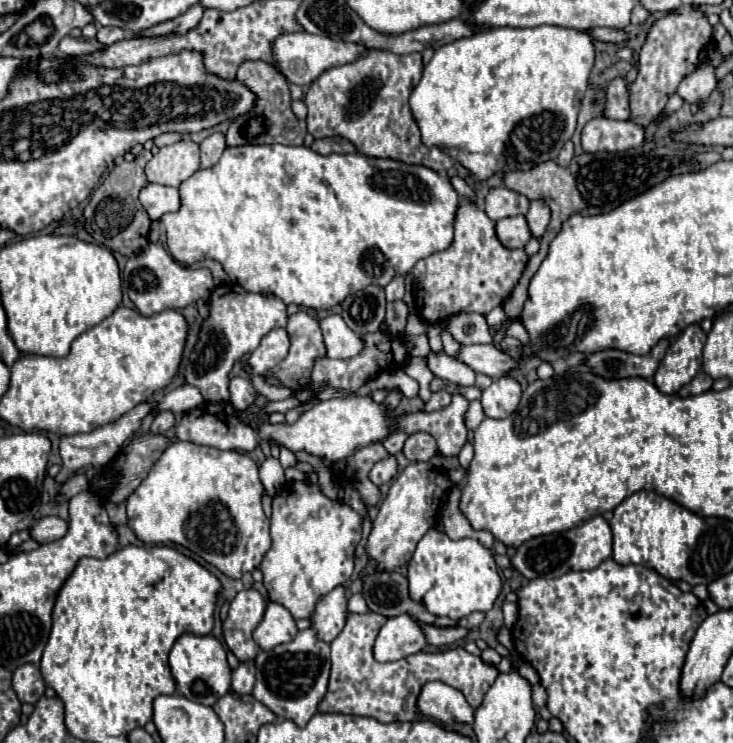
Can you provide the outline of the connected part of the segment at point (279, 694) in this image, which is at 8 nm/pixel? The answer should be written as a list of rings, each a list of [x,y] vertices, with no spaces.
[[[304,629],[298,631],[298,635],[284,645],[278,645],[270,651],[260,651],[256,655],[256,667],[258,667],[258,675],[256,675],[256,685],[254,685],[254,699],[258,699],[262,705],[266,705],[274,715],[284,717],[294,721],[298,727],[304,727],[310,717],[316,713],[318,703],[322,701],[324,693],[326,693],[326,685],[328,685],[328,675],[330,675],[330,645],[322,643],[316,635],[314,629]]]

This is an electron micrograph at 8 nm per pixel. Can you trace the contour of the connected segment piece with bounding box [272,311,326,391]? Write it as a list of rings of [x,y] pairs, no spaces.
[[[304,311],[288,317],[286,333],[290,337],[290,351],[276,365],[276,371],[272,369],[272,375],[276,375],[284,387],[296,391],[298,387],[308,385],[314,359],[318,355],[324,355],[326,349],[318,321]]]

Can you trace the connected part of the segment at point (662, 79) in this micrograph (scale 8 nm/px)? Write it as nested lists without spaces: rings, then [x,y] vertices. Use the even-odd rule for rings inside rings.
[[[694,5],[680,7],[660,19],[656,19],[646,35],[646,41],[640,49],[640,73],[630,87],[630,111],[632,121],[642,123],[644,127],[654,119],[652,115],[658,115],[664,105],[666,97],[676,93],[678,83],[696,71],[700,67],[700,55],[706,47],[714,43],[712,39],[712,25],[708,23],[708,17]]]

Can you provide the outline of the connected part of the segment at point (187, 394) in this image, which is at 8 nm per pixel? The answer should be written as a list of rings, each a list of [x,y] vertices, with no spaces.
[[[178,387],[162,397],[158,411],[174,411],[174,413],[186,413],[204,403],[200,391],[196,387]]]

